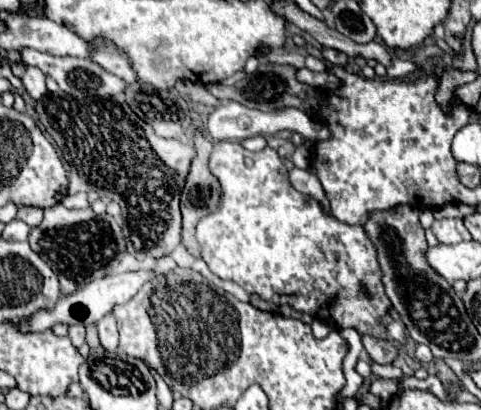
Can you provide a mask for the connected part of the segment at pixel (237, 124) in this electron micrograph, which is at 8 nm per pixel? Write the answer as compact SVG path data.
M221 101L213 113L209 115L209 123L207 123L207 131L213 139L217 141L241 141L253 135L275 135L279 131L295 131L299 133L305 141L319 141L319 139L327 139L329 133L323 125L319 125L311 115L307 115L301 109L275 109L269 113L263 113L259 109L249 109L245 105L239 105L237 101Z

